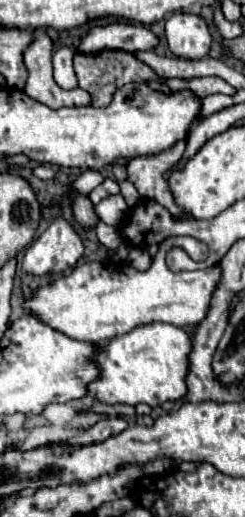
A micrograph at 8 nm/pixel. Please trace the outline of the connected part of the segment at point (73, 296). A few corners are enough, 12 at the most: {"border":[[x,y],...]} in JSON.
{"border":[[82,263],[22,307],[100,343],[146,323],[196,325],[220,267]]}

